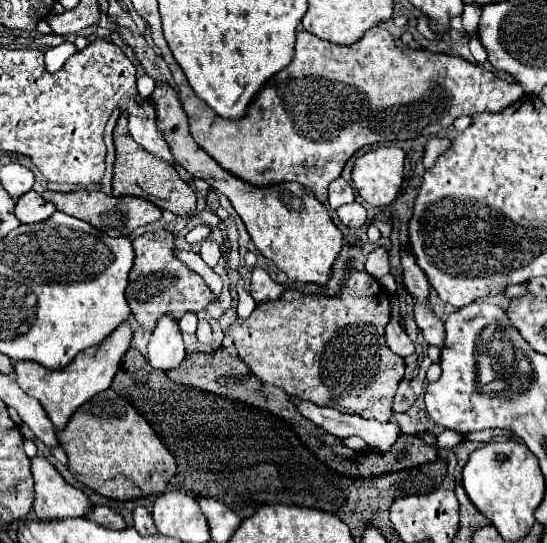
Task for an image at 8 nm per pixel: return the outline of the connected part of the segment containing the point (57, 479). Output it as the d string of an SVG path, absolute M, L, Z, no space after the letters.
M32 459L32 475L36 483L36 499L32 509L40 521L76 519L86 517L92 511L88 495L68 485L48 459Z

